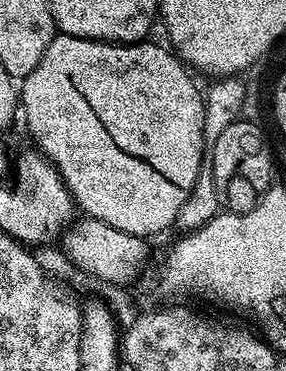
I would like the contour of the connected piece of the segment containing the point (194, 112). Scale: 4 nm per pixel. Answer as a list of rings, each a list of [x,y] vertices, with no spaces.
[[[58,32],[58,33],[57,33],[57,34],[56,34],[56,35],[54,35],[54,36],[53,36],[53,38],[52,38],[52,39],[51,39],[51,43],[50,43],[50,44],[49,44],[49,46],[48,46],[48,47],[47,47],[47,51],[43,51],[43,59],[39,59],[39,67],[35,67],[35,71],[31,71],[31,75],[27,75],[27,76],[26,76],[26,77],[24,77],[24,79],[23,79],[23,80],[22,80],[22,81],[21,81],[21,82],[20,82],[20,85],[19,85],[19,109],[20,109],[20,112],[21,112],[21,113],[22,113],[22,114],[23,114],[23,121],[24,121],[24,117],[25,117],[25,125],[26,125],[26,127],[27,127],[27,128],[29,128],[29,133],[30,133],[30,135],[31,135],[31,136],[33,136],[33,141],[34,141],[34,142],[33,142],[33,141],[32,141],[32,144],[33,144],[33,145],[34,145],[34,146],[36,146],[36,148],[37,148],[37,149],[38,149],[38,150],[40,150],[40,152],[42,152],[42,153],[44,153],[44,154],[45,154],[45,156],[46,156],[46,157],[48,157],[48,158],[49,158],[49,162],[50,162],[50,163],[52,163],[52,164],[53,164],[53,165],[54,165],[54,167],[55,167],[55,168],[57,168],[57,173],[58,173],[58,174],[59,174],[59,175],[60,175],[60,176],[61,176],[61,177],[62,177],[62,179],[63,179],[63,180],[65,180],[65,186],[67,186],[67,188],[69,188],[69,194],[71,194],[71,195],[72,195],[72,196],[73,196],[73,200],[74,200],[74,202],[75,202],[75,205],[76,205],[76,208],[77,208],[77,209],[78,209],[78,210],[80,210],[80,212],[81,212],[81,209],[82,209],[82,211],[83,211],[83,212],[81,212],[81,213],[82,213],[82,214],[84,214],[84,216],[85,216],[85,217],[86,217],[86,218],[93,218],[93,219],[95,219],[95,220],[101,220],[101,221],[102,221],[102,222],[103,222],[103,223],[105,223],[105,224],[109,224],[109,225],[110,225],[110,226],[111,226],[111,227],[113,227],[113,228],[117,228],[117,229],[118,229],[118,230],[119,230],[119,231],[121,231],[121,232],[126,232],[126,233],[127,233],[127,235],[131,235],[131,236],[137,236],[137,237],[142,237],[142,238],[144,238],[144,239],[152,239],[152,238],[151,238],[151,237],[153,237],[153,236],[155,236],[155,235],[156,235],[156,233],[161,233],[161,232],[163,232],[163,231],[164,231],[164,229],[169,229],[169,228],[170,228],[170,229],[171,229],[171,230],[172,230],[172,229],[173,229],[173,228],[174,228],[174,226],[176,226],[176,224],[177,224],[177,216],[178,216],[178,215],[179,215],[179,207],[183,207],[183,203],[187,203],[187,199],[188,199],[188,198],[189,198],[189,196],[190,196],[190,195],[191,195],[191,191],[192,191],[192,190],[193,190],[193,188],[194,188],[194,187],[195,187],[195,179],[199,179],[199,171],[200,171],[200,170],[201,170],[201,163],[202,163],[202,161],[204,161],[204,160],[206,160],[206,157],[207,157],[207,146],[206,146],[206,144],[205,144],[205,132],[204,132],[204,131],[203,131],[203,115],[204,115],[204,114],[205,114],[205,99],[204,99],[204,96],[203,96],[203,93],[202,93],[202,90],[201,90],[201,89],[200,89],[200,88],[199,88],[199,85],[198,85],[198,89],[197,89],[197,85],[196,85],[196,83],[195,83],[195,82],[193,82],[193,77],[194,77],[194,74],[193,74],[193,73],[192,73],[192,72],[190,72],[190,70],[189,70],[189,69],[188,69],[188,68],[187,68],[187,66],[186,66],[186,64],[185,64],[185,62],[184,62],[184,61],[182,61],[182,60],[181,60],[181,58],[180,58],[180,57],[178,57],[178,56],[177,56],[177,54],[176,54],[176,53],[174,53],[174,52],[173,52],[173,50],[172,50],[172,48],[169,48],[169,47],[166,47],[166,46],[165,46],[165,45],[164,45],[164,44],[162,44],[162,45],[163,45],[163,46],[161,46],[161,45],[156,45],[156,43],[155,43],[155,42],[153,42],[153,39],[146,39],[146,40],[144,40],[144,41],[137,41],[137,42],[136,42],[136,43],[134,43],[134,44],[133,44],[133,45],[118,45],[118,44],[116,44],[116,43],[114,43],[114,42],[112,42],[112,41],[92,41],[92,40],[91,40],[91,39],[83,39],[83,38],[82,38],[82,37],[72,37],[72,36],[71,36],[71,35],[67,35],[67,34],[66,34],[66,33],[62,33],[62,32]]]

